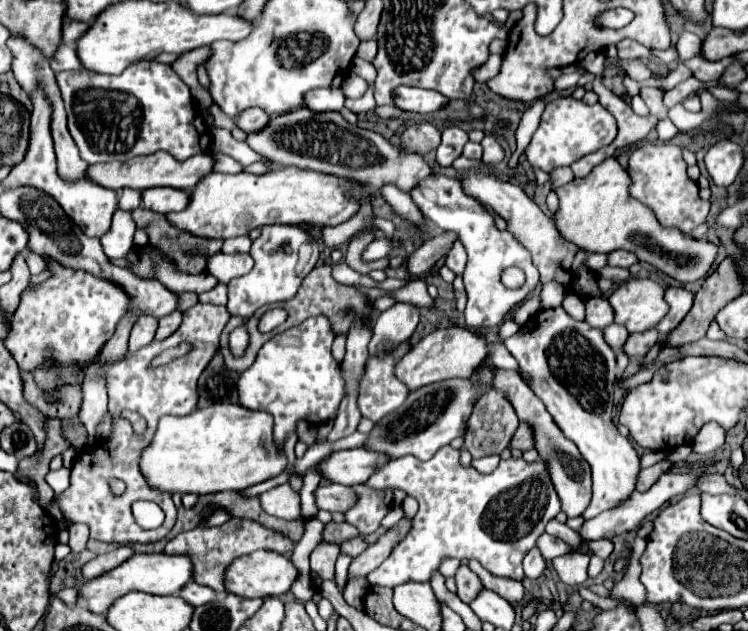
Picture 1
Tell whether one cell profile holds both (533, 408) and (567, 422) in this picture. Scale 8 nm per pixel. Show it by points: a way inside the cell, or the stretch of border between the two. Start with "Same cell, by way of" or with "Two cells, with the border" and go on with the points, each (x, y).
Two cells, with the border (531, 389), (543, 401), (544, 408), (547, 408), (552, 420), (561, 429), (563, 435), (572, 441)

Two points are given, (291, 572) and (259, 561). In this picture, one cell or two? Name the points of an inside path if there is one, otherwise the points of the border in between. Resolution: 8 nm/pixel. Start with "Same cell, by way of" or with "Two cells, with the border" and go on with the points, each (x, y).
Same cell, by way of (273, 569)

